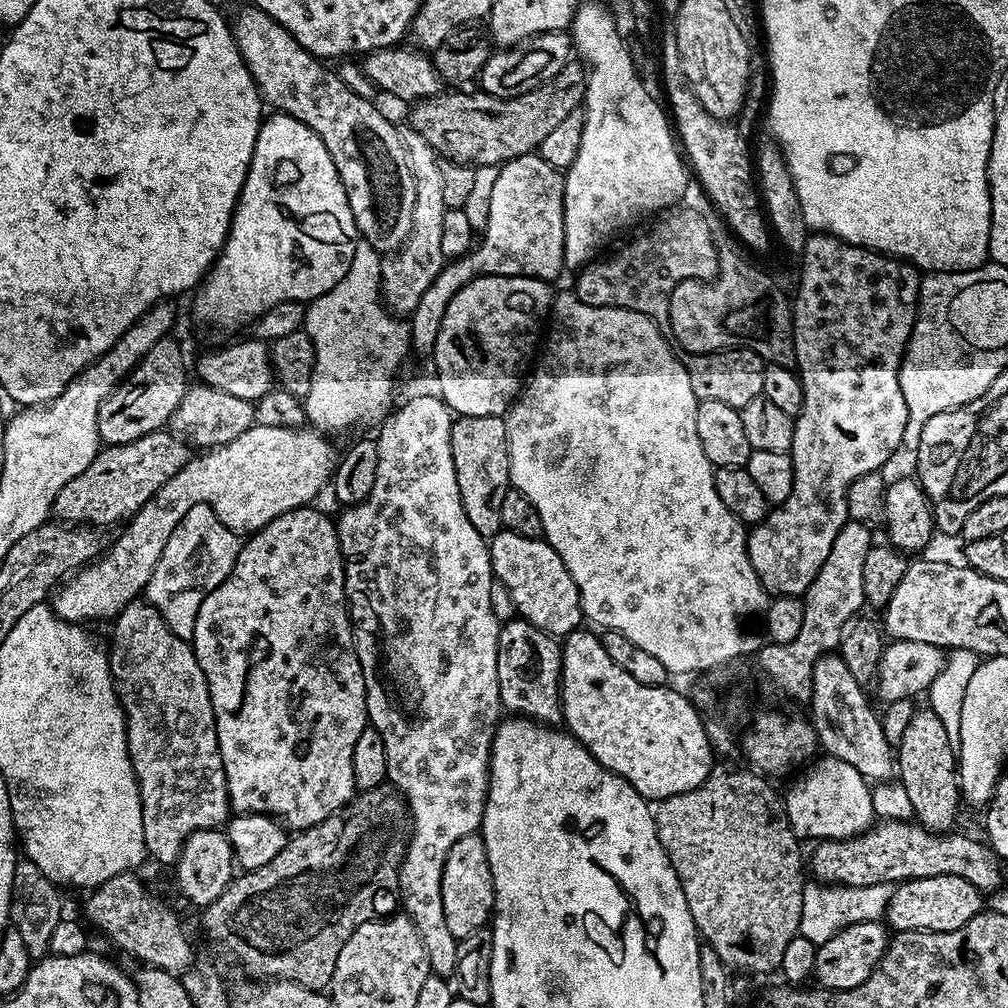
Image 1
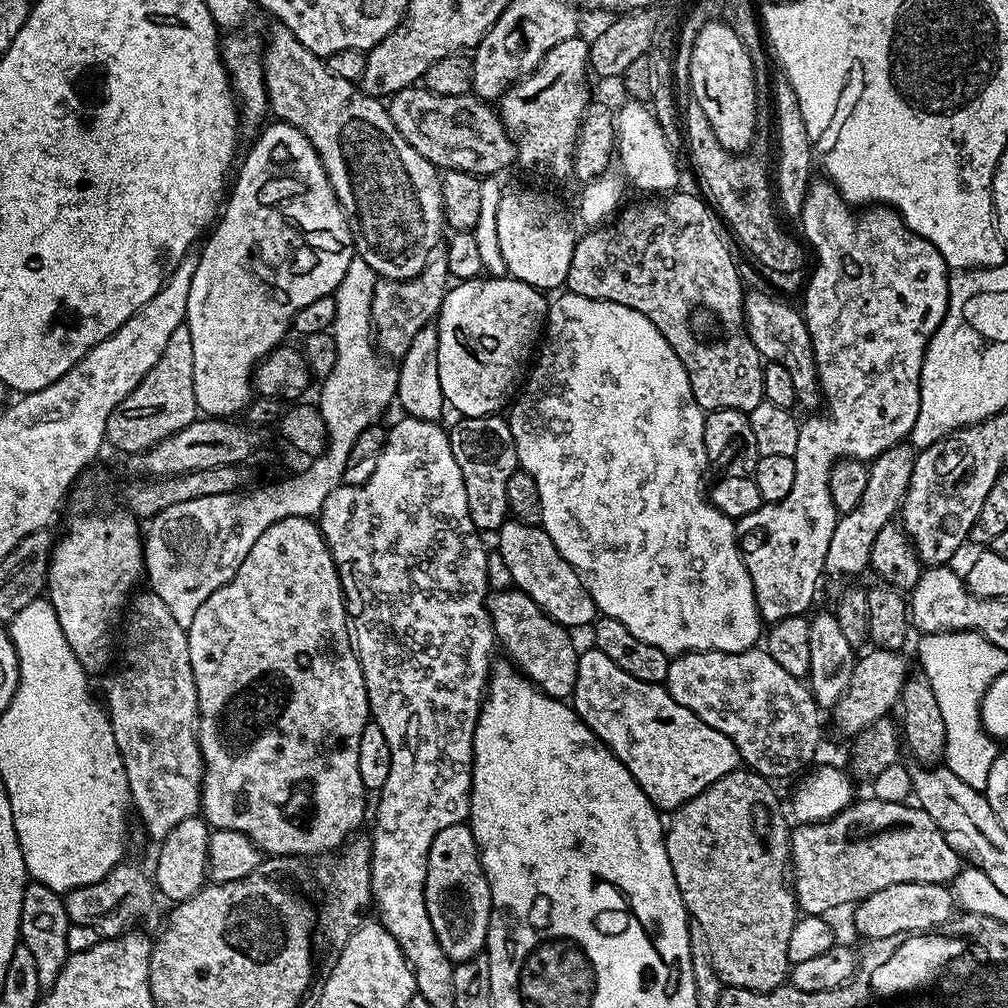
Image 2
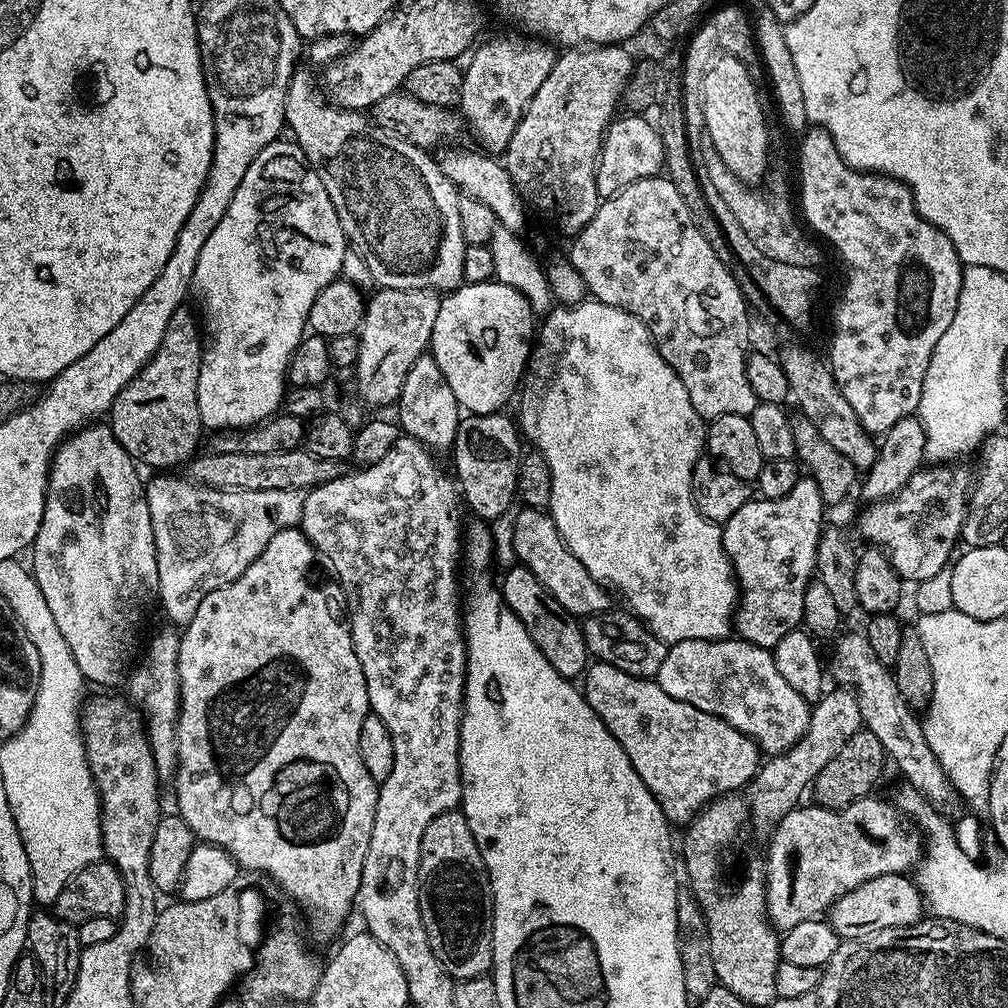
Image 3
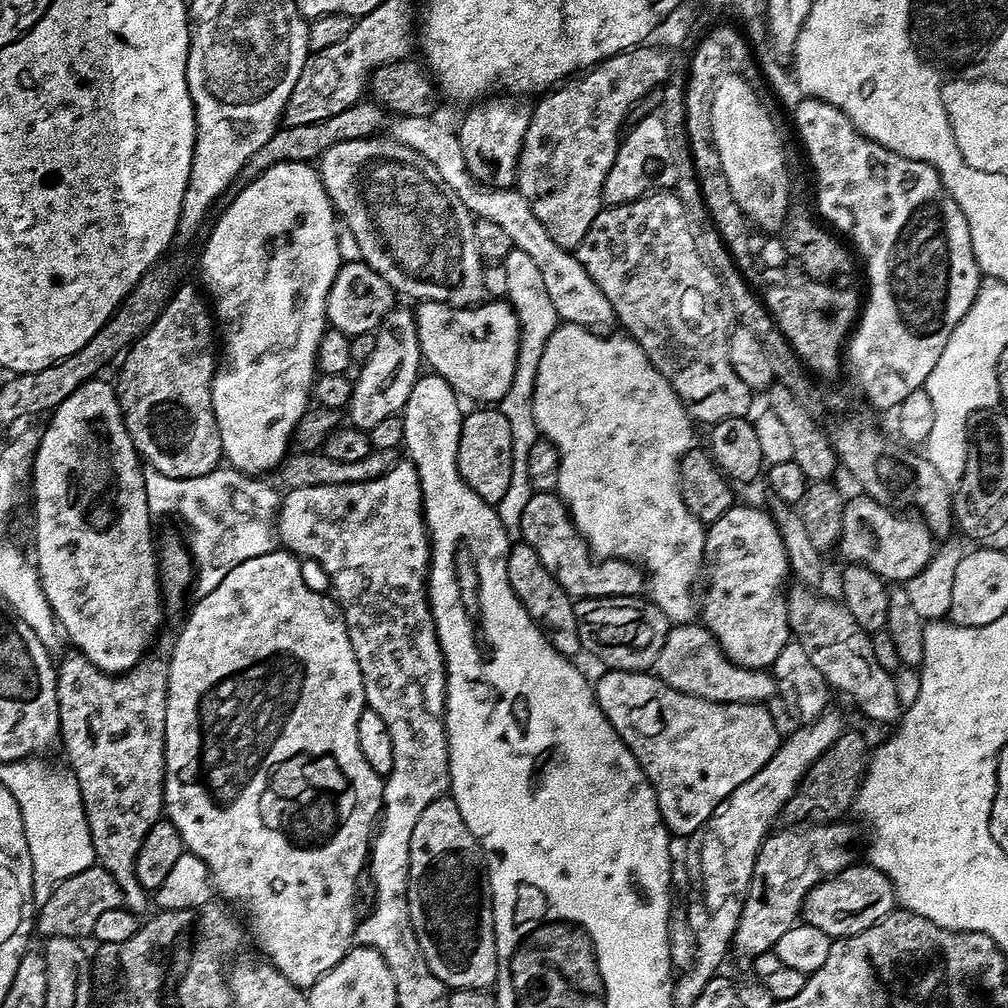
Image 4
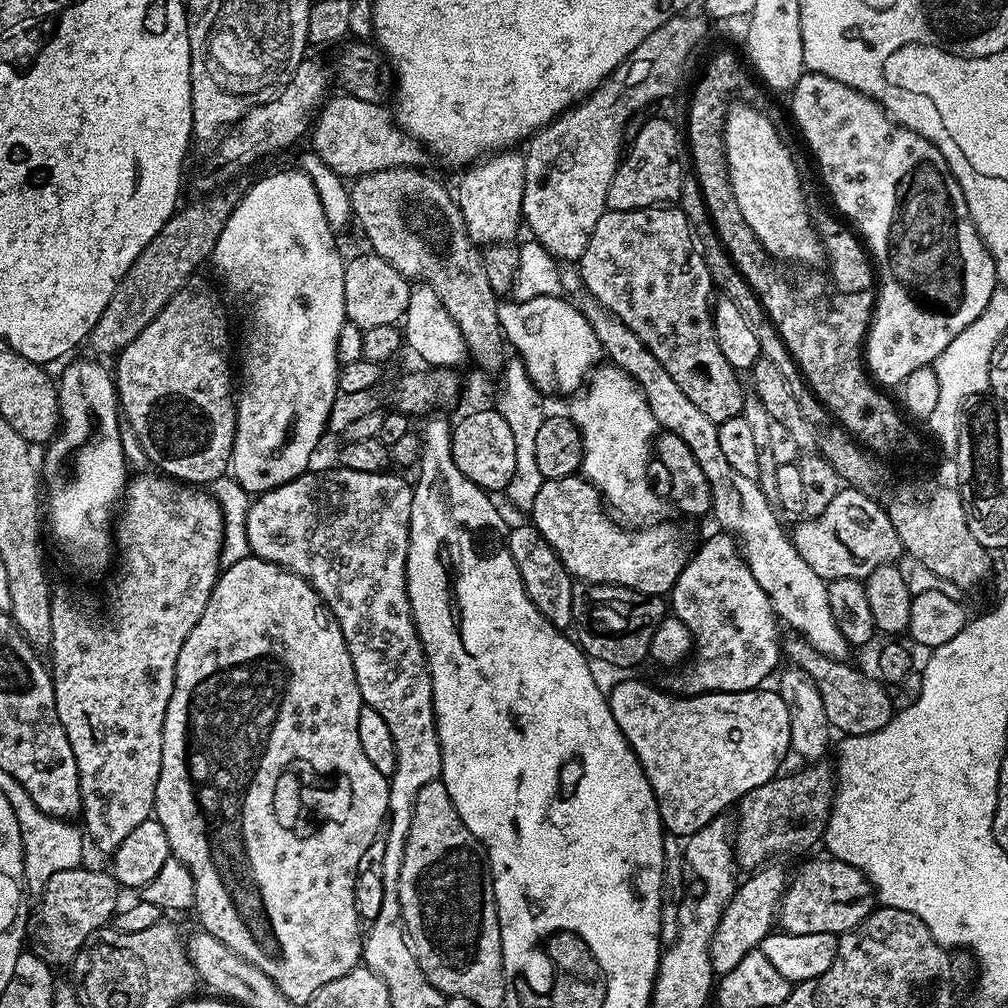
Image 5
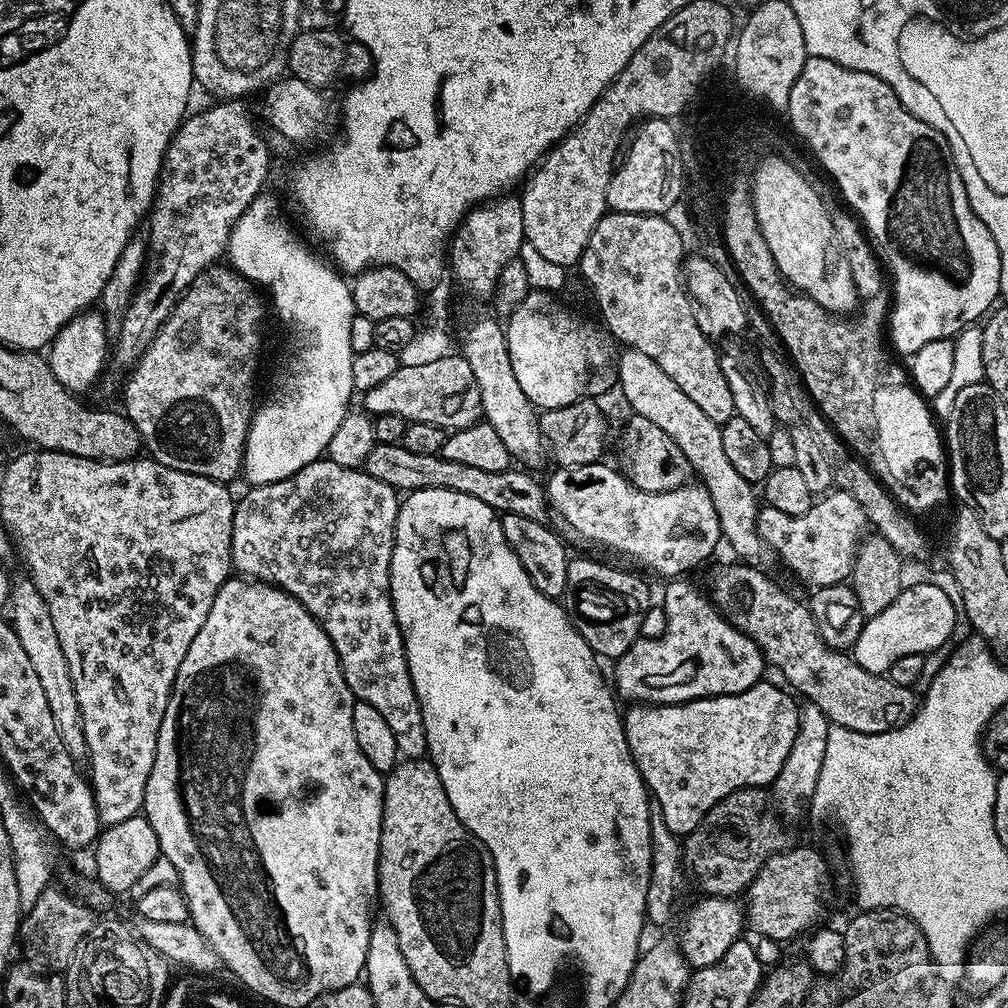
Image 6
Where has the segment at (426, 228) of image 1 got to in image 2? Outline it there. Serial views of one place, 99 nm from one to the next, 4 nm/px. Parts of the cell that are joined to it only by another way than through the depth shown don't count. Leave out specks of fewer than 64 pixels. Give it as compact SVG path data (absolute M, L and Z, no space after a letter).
M440 254L433 255L428 265L409 280L377 279L372 295L372 330L379 351L388 358L404 356L418 330L435 321L449 287L448 263Z

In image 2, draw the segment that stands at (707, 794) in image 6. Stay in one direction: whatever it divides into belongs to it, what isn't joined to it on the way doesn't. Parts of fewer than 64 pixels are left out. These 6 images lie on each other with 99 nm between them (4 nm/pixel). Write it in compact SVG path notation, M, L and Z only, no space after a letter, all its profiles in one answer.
M588 646L588 649L580 652L578 678L570 703L582 722L586 722L590 730L594 730L597 740L619 758L622 766L630 770L630 774L634 774L634 782L642 786L646 798L650 798L650 802L658 810L681 808L690 798L702 794L706 786L741 767L738 750L734 742L726 738L726 734L714 730L714 726L706 726L706 722L686 710L686 706L678 706L664 684L642 682L626 674L622 666L614 666L614 662L610 662L610 658L606 658L606 654L602 654L602 650L595 646Z

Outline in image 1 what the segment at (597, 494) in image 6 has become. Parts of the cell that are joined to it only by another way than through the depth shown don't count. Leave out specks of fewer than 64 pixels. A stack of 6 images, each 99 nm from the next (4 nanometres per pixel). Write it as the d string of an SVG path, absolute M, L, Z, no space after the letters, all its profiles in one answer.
M502 530L488 540L488 553L492 563L492 575L509 590L519 619L528 620L534 626L538 626L538 630L549 632L557 638L568 636L581 627L584 611L580 605L580 591L574 578L570 578L570 570L566 570L562 558L558 558L558 550L554 550L554 546L550 546L547 540L539 536L526 538L522 534Z

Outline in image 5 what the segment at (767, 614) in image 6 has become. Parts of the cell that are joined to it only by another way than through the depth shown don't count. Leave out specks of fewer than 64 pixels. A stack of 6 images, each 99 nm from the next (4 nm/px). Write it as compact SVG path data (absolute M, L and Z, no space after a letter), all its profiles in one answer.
M794 638L785 639L782 644L782 652L788 656L793 665L801 668L810 678L814 678L814 686L818 686L818 694L822 694L822 706L826 706L826 718L837 733L844 736L865 736L882 730L892 721L894 707L892 708L892 696L887 687L875 675L867 676L859 672L852 662L831 660L826 654L811 647L807 640Z

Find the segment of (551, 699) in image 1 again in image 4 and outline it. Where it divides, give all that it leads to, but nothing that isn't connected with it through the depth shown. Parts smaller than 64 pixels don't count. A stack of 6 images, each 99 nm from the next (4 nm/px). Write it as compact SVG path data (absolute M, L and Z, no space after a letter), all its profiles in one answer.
M516 542L509 547L508 581L522 606L526 606L526 614L530 614L533 622L544 631L544 636L551 642L552 648L558 650L558 654L569 658L581 655L578 618L573 597L569 596L566 590L562 590L562 586L558 586L554 574L550 574L550 570L542 566L542 558L538 558L538 554L534 554L528 544Z

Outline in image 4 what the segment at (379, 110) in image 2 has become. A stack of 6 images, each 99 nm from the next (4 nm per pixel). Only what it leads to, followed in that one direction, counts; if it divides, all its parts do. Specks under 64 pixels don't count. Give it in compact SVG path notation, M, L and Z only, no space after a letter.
M380 138L343 140L325 150L318 161L320 180L324 183L324 189L328 191L328 197L332 199L333 209L342 217L343 227L348 228L350 234L354 234L354 239L358 242L360 259L372 267L375 272L382 274L382 278L386 278L386 282L390 282L392 289L401 297L413 296L413 301L416 302L437 300L443 304L450 304L453 308L466 308L481 303L486 296L484 290L485 261L480 259L478 246L474 246L474 217L472 213L460 201L458 194L454 194L454 190L450 190L450 186L446 186L446 182L442 182L442 174L438 174L438 170L434 170L434 166L430 166L430 162L426 162L426 158L422 158L422 154L410 150L408 146L402 146L397 140L378 139Z

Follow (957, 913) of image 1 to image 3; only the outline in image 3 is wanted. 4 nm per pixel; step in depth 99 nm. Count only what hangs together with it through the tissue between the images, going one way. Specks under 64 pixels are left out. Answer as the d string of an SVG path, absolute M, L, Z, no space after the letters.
M895 872L882 874L878 878L870 878L860 886L854 886L846 894L842 894L832 904L826 919L832 928L846 940L853 940L866 934L874 934L874 930L886 930L894 926L910 926L916 924L925 915L926 905L915 879Z

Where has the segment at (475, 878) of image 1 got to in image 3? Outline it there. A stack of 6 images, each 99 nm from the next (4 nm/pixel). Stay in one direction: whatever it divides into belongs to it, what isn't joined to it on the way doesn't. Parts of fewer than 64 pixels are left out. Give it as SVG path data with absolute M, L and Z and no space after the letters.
M463 811L438 814L422 834L422 850L418 862L418 906L422 910L422 926L430 938L434 958L452 975L453 981L483 976L492 966L492 889L488 887L488 871L482 862L478 842L470 834Z

